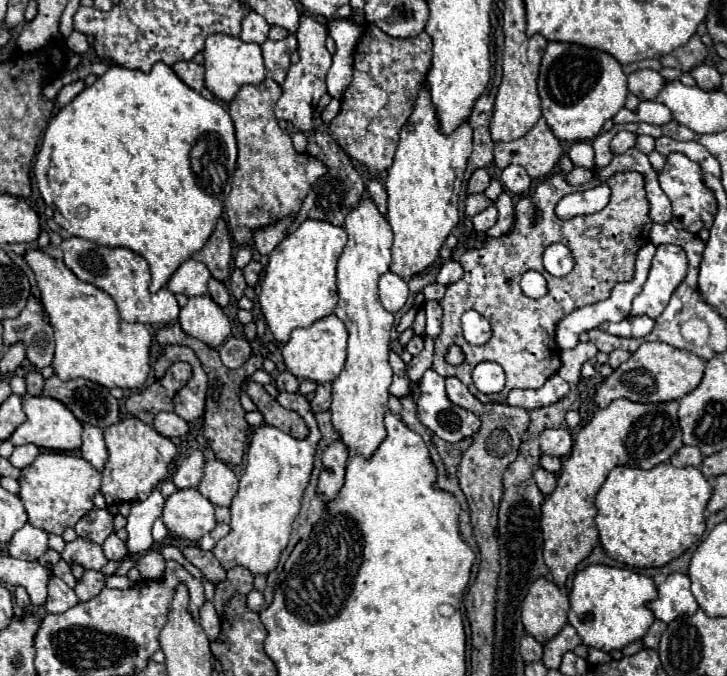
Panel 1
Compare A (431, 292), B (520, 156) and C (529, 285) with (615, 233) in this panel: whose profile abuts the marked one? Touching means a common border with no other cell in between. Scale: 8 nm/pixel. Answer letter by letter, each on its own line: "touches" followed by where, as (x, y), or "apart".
A: touches (444, 293)
B: touches (548, 174)
C: touches (543, 278)

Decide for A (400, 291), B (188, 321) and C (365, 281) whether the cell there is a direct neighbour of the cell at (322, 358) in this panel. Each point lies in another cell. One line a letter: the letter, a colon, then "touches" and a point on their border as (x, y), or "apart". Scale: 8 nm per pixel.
A: apart
B: apart
C: touches (346, 345)

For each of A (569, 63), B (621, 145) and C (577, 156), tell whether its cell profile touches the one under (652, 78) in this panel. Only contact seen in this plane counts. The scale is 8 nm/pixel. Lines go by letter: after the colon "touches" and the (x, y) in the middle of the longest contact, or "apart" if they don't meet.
A: touches (627, 84)
B: apart
C: apart

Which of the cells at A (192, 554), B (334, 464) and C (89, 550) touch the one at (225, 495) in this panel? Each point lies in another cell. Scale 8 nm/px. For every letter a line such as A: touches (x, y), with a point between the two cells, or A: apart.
A: apart
B: apart
C: apart

